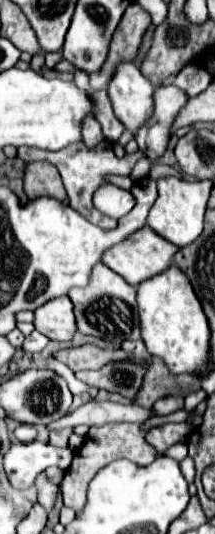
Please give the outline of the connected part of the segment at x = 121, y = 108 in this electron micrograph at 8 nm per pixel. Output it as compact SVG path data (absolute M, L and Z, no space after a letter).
M124 61L116 67L112 83L108 85L108 97L116 117L128 131L136 133L152 115L154 85L140 73L132 61Z

